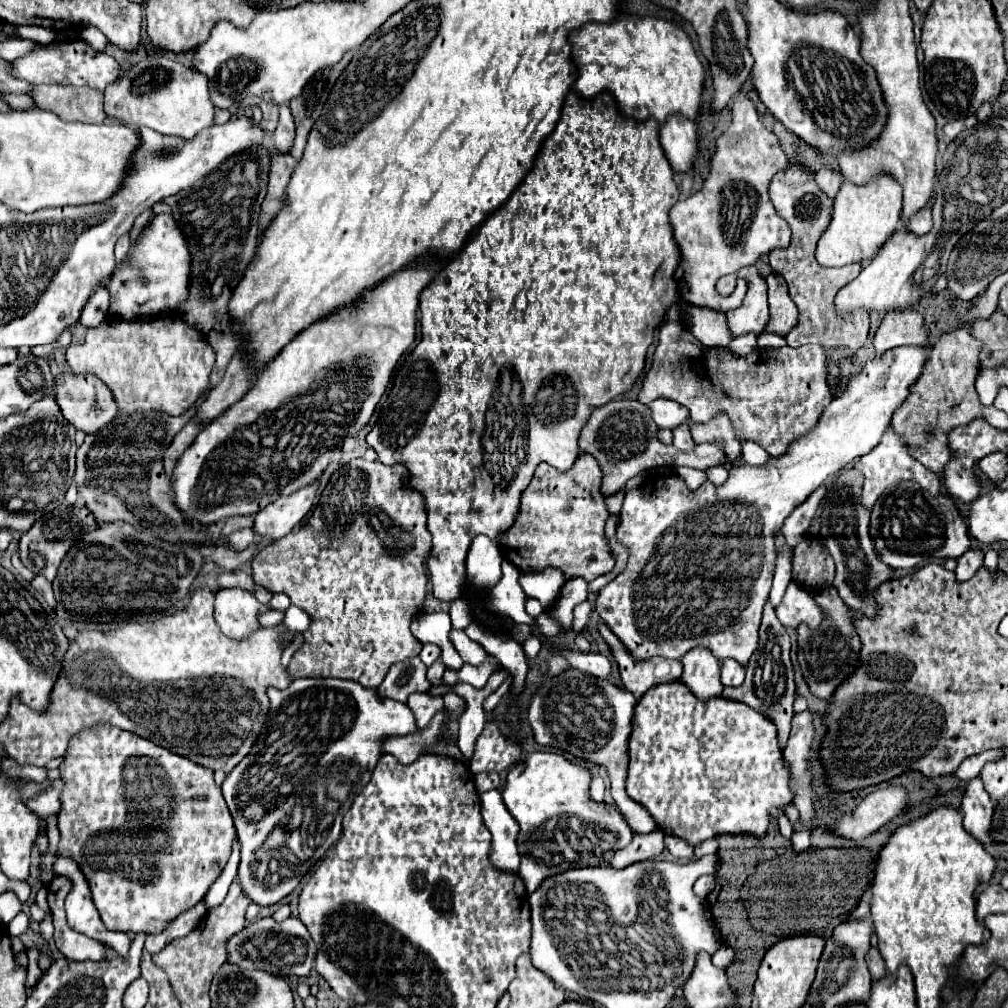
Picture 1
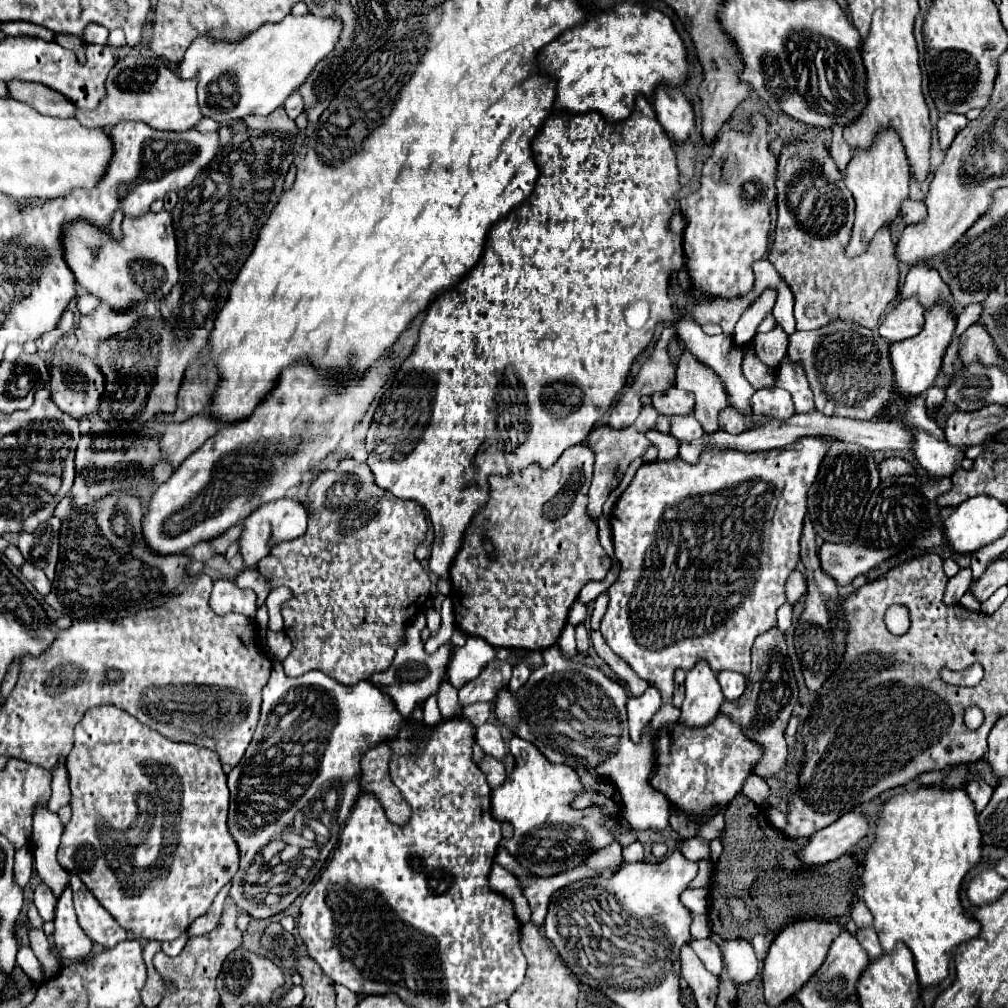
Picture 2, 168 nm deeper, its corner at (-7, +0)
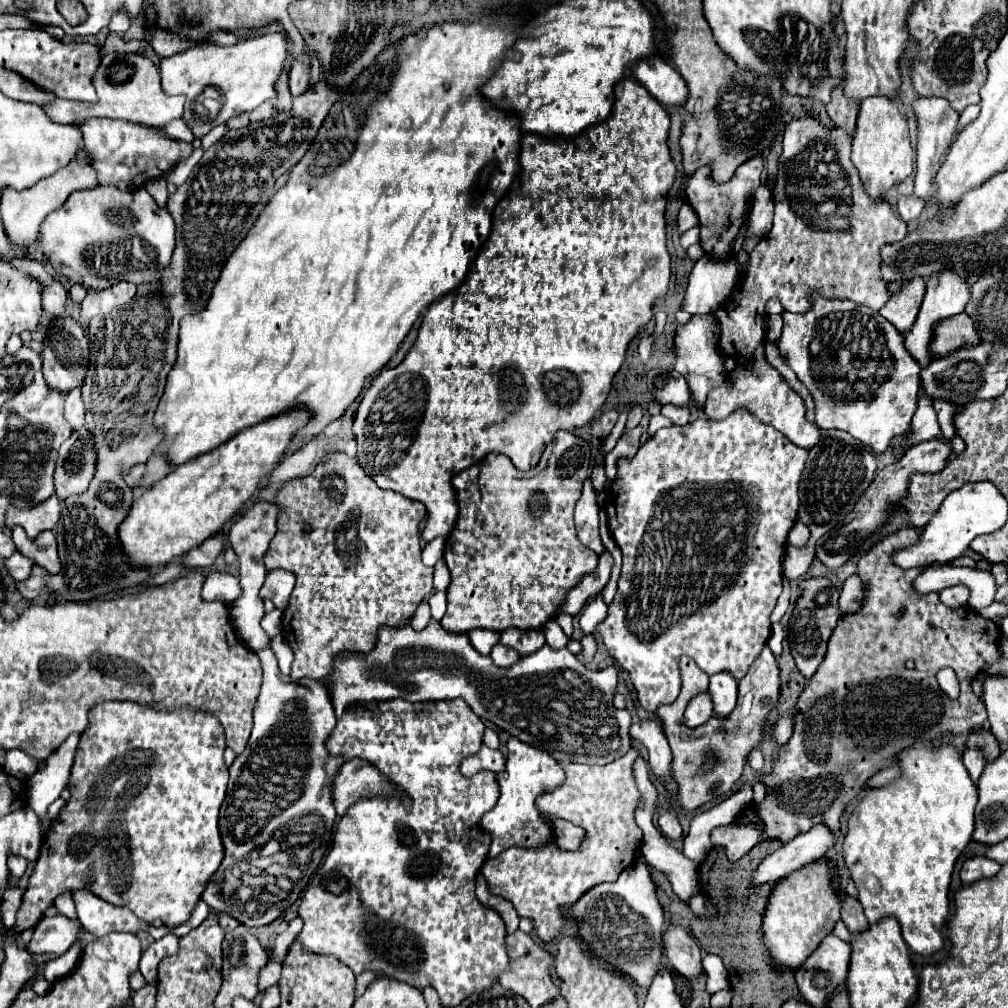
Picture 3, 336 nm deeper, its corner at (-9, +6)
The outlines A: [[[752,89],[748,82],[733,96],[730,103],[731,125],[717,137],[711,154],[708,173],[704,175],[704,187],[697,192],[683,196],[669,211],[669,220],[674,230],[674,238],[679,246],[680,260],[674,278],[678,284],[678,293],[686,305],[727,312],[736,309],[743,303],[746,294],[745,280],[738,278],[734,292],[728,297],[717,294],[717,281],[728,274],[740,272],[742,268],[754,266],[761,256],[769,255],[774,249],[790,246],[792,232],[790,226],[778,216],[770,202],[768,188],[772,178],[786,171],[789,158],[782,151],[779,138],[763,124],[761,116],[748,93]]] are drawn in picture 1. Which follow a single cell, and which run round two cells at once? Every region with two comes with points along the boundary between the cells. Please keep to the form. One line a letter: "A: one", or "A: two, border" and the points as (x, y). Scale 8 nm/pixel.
A: one

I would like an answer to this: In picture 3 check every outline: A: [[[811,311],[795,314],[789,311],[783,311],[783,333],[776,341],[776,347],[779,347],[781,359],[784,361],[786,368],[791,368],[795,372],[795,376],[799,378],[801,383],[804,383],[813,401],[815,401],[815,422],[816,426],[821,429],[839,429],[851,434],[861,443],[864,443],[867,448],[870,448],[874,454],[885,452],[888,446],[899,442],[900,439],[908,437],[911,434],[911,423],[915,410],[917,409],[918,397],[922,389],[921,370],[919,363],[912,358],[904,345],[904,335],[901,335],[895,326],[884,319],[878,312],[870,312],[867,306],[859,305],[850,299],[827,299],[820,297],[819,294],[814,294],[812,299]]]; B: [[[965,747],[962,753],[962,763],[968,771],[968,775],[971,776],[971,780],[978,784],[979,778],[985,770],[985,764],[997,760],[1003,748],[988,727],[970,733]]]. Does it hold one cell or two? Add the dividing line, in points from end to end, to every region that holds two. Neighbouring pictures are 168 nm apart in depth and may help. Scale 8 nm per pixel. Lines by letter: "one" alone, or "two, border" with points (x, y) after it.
A: one
B: two, border (966, 748), (977, 747), (982, 752), (986, 762)

